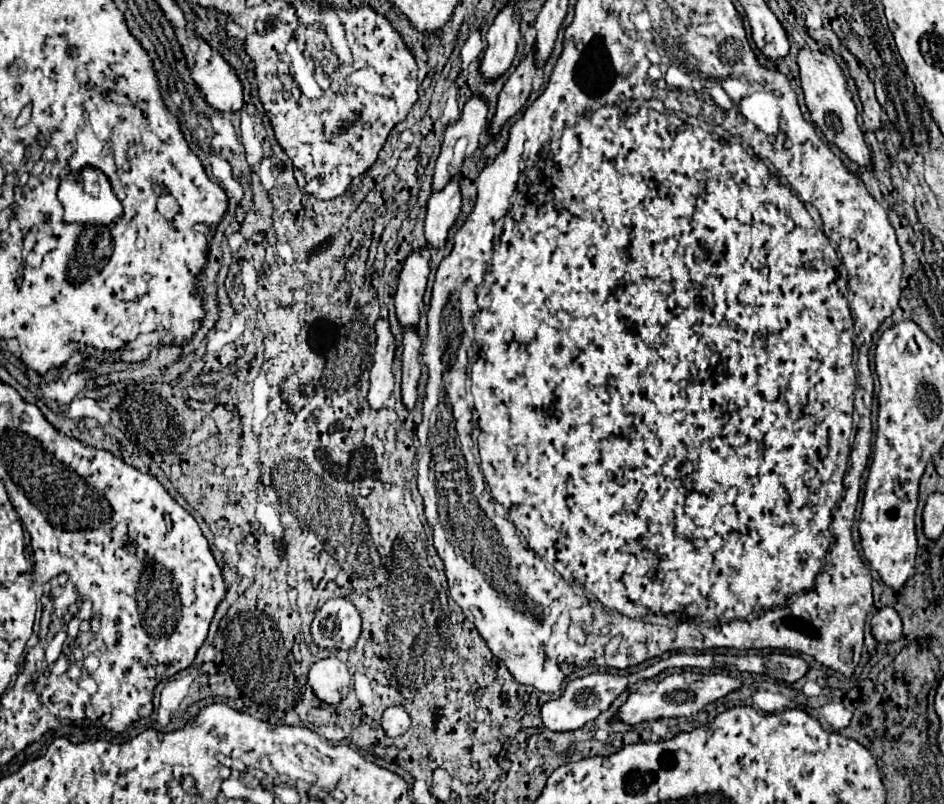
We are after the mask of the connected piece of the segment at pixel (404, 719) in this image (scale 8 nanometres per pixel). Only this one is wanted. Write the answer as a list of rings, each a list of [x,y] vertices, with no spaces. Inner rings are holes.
[[[393,706],[383,712],[381,726],[387,732],[387,736],[401,736],[411,728],[411,716],[405,712],[405,708]]]

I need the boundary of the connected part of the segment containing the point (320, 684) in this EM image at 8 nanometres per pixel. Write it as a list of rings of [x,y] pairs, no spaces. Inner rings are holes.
[[[335,656],[319,660],[309,670],[309,684],[315,696],[327,704],[341,702],[349,692],[349,682],[351,674],[347,666]]]

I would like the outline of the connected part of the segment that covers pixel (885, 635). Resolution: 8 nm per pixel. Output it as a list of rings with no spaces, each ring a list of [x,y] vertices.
[[[881,608],[871,620],[871,632],[877,642],[895,642],[901,638],[901,618],[893,608]]]

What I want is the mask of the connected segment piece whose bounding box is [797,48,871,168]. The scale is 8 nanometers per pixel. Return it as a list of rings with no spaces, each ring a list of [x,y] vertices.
[[[801,48],[797,54],[797,64],[801,70],[801,88],[805,94],[805,104],[811,114],[811,120],[821,128],[827,140],[833,142],[841,152],[845,152],[853,162],[857,162],[861,168],[871,168],[871,152],[855,122],[857,108],[853,104],[851,92],[847,90],[845,76],[839,64],[835,62],[835,58],[821,50]]]

